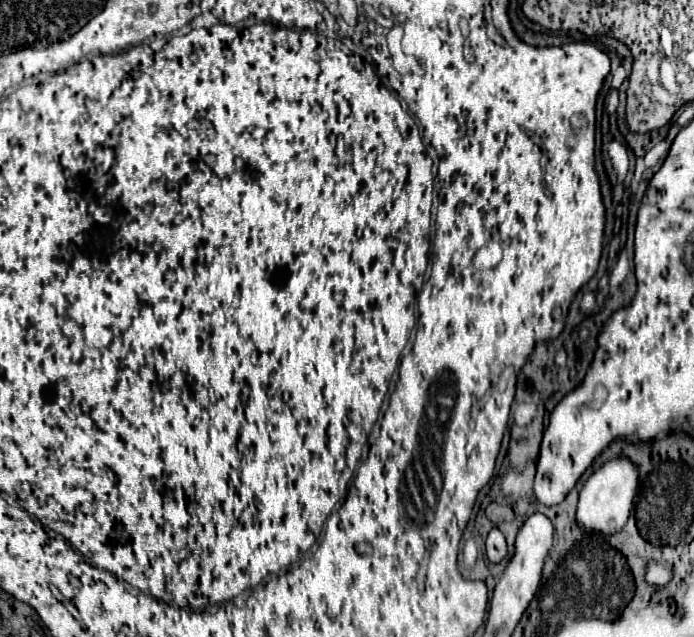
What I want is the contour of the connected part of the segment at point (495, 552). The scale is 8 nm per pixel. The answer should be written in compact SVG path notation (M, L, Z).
M492 527L492 531L488 533L488 539L486 539L486 555L490 559L490 563L500 563L508 553L508 547L506 547L506 539L504 535L500 533L498 527Z

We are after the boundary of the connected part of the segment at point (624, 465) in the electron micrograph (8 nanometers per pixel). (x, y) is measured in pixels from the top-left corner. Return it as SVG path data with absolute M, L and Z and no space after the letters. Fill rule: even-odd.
M614 457L606 461L592 477L584 483L576 521L582 529L600 531L600 533L618 533L630 517L630 509L634 505L634 495L638 489L638 465L632 463L628 457Z

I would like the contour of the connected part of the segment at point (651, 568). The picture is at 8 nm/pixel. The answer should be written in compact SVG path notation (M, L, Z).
M648 563L648 571L646 571L646 581L656 585L660 581L660 585L666 585L670 581L670 569L662 563Z

